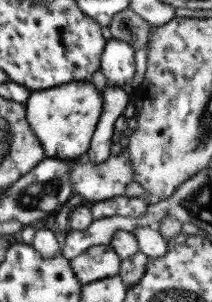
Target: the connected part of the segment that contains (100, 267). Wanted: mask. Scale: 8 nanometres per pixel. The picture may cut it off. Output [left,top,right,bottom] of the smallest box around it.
[72,244,123,285]

